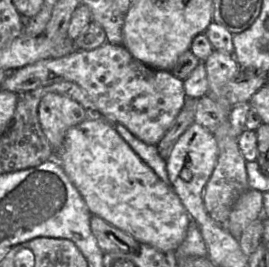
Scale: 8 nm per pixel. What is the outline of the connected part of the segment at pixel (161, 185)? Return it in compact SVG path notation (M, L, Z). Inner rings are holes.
M87 118L83 122L68 129L65 135L64 143L58 153L55 153L55 158L62 166L73 185L76 187L82 198L84 199L88 209L92 215L98 216L114 227L130 234L139 244L149 245L160 251L176 251L185 239L187 229L191 219L184 208L181 200L169 183L163 182L157 174L132 150L132 148L120 137L115 129L109 124L100 119Z

